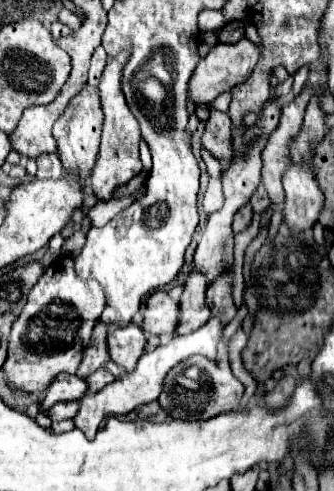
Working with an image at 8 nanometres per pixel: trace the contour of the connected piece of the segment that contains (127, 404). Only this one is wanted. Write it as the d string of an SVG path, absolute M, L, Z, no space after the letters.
M211 318L205 326L201 326L199 330L187 334L187 336L175 336L171 338L169 342L157 346L151 354L143 354L137 362L137 368L133 372L129 372L123 380L115 380L113 384L105 386L103 390L95 392L95 394L85 394L81 398L81 410L79 414L75 416L75 426L87 436L87 438L95 438L101 422L105 418L111 418L111 416L123 416L127 412L131 412L133 408L141 406L141 404L147 404L147 402L153 402L157 400L157 396L161 394L161 388L163 388L163 378L167 376L167 372L183 362L185 358L193 356L193 354L201 354L201 356L207 356L207 358L215 358L215 348L217 348L217 340L221 338L223 334L223 326L217 318Z

